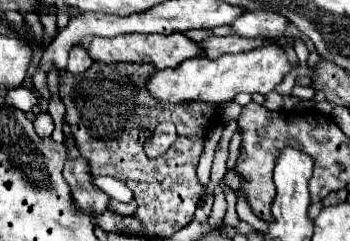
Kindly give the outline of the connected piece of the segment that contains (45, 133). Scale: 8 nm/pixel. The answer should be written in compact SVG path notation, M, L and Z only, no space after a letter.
M40 113L34 121L34 127L36 127L36 133L40 137L50 137L52 131L54 131L54 123L52 123L52 117L48 113Z

